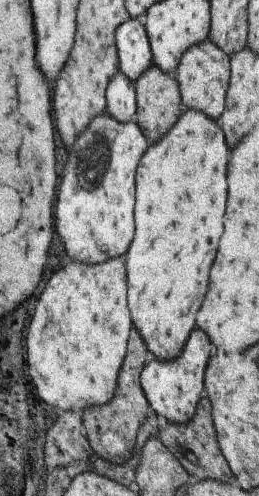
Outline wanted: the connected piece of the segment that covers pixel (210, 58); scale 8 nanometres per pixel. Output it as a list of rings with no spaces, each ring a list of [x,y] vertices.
[[[208,40],[189,47],[179,59],[173,77],[177,81],[181,106],[184,110],[191,109],[203,112],[207,118],[217,120],[223,112],[224,98],[230,77],[229,56]]]

